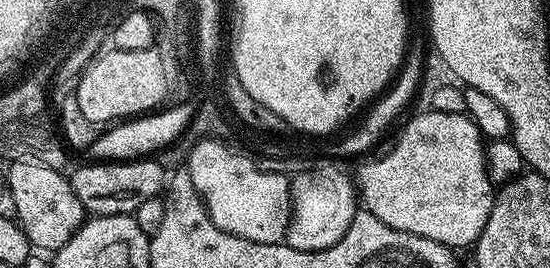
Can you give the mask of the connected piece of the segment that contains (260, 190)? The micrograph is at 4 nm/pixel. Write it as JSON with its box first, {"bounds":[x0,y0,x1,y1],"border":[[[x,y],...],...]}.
{"bounds":[185,138,292,244],"border":[[[217,138],[200,140],[185,163],[185,170],[191,176],[192,186],[201,197],[209,220],[215,227],[233,236],[255,241],[256,244],[278,244],[284,241],[292,214],[292,183],[286,173],[269,173],[253,162],[247,155],[228,148],[225,142]]]}

